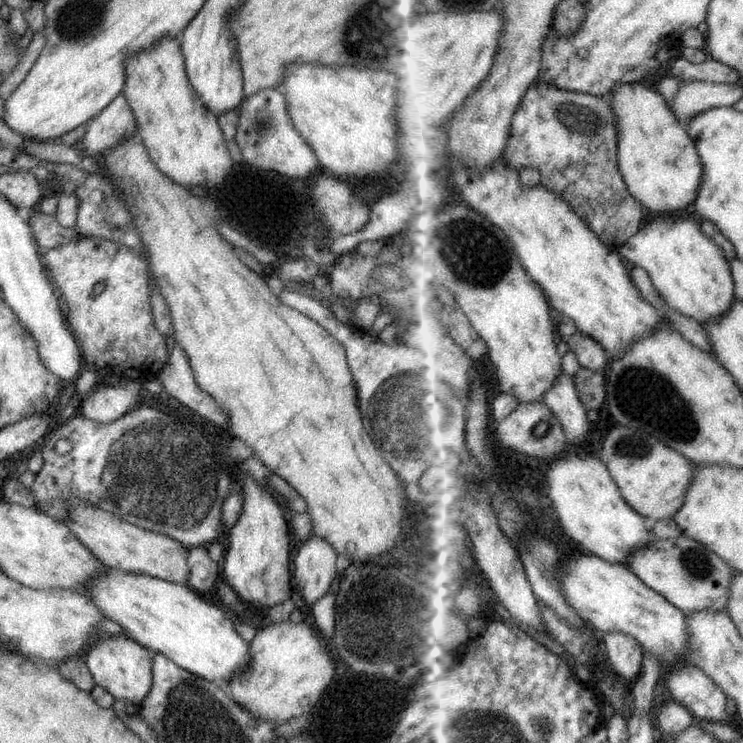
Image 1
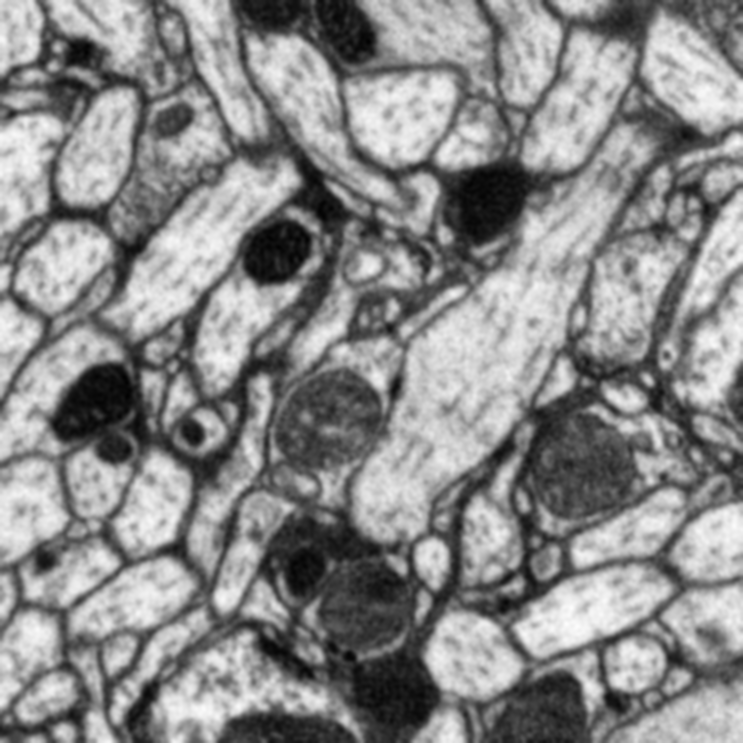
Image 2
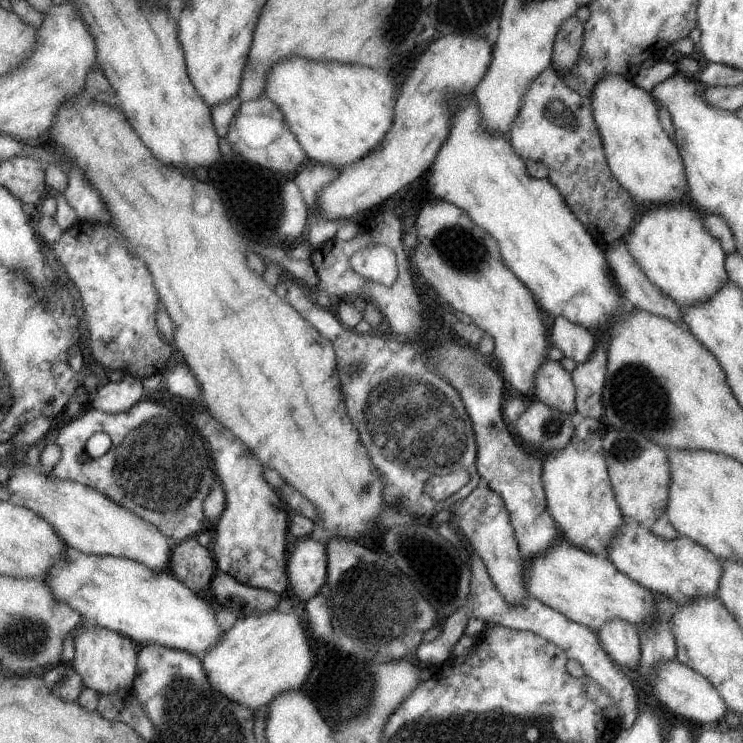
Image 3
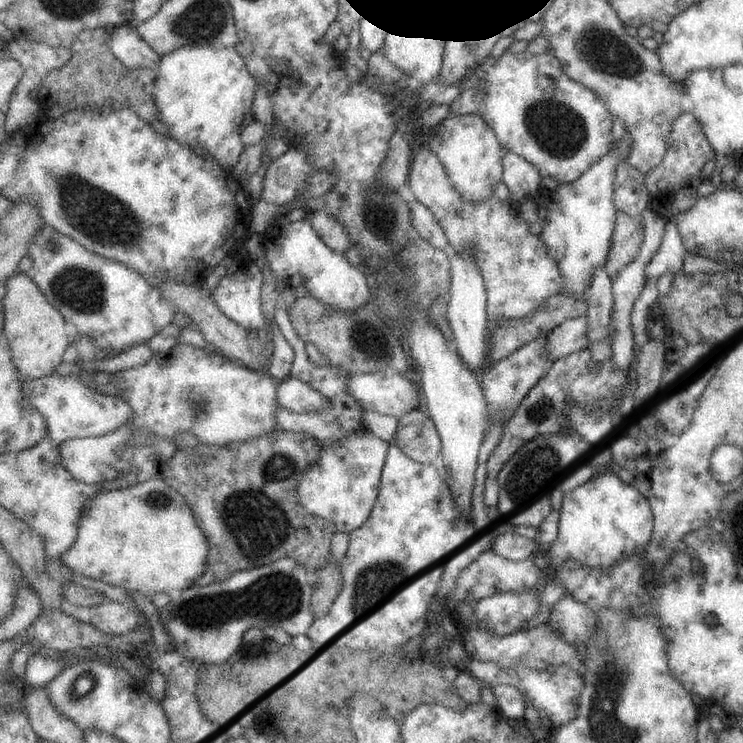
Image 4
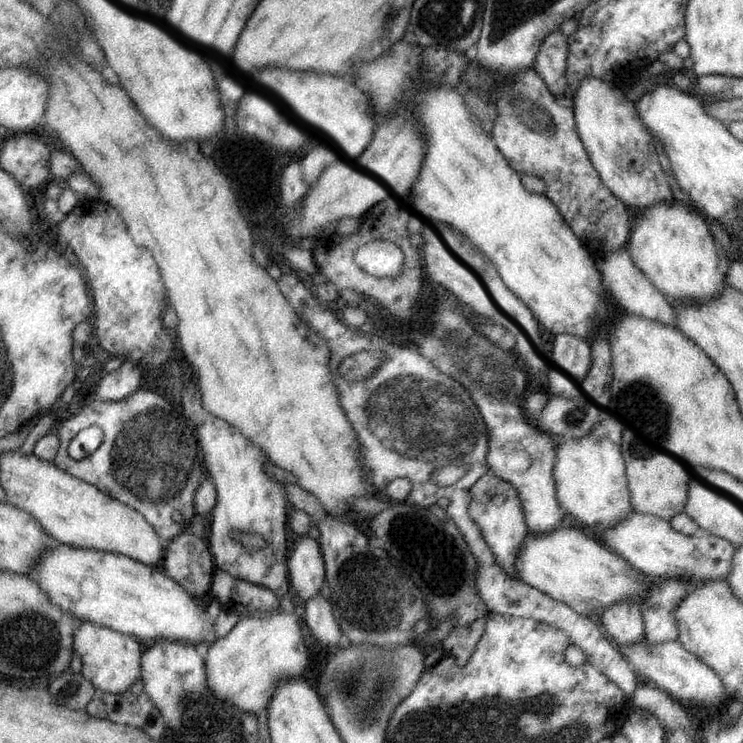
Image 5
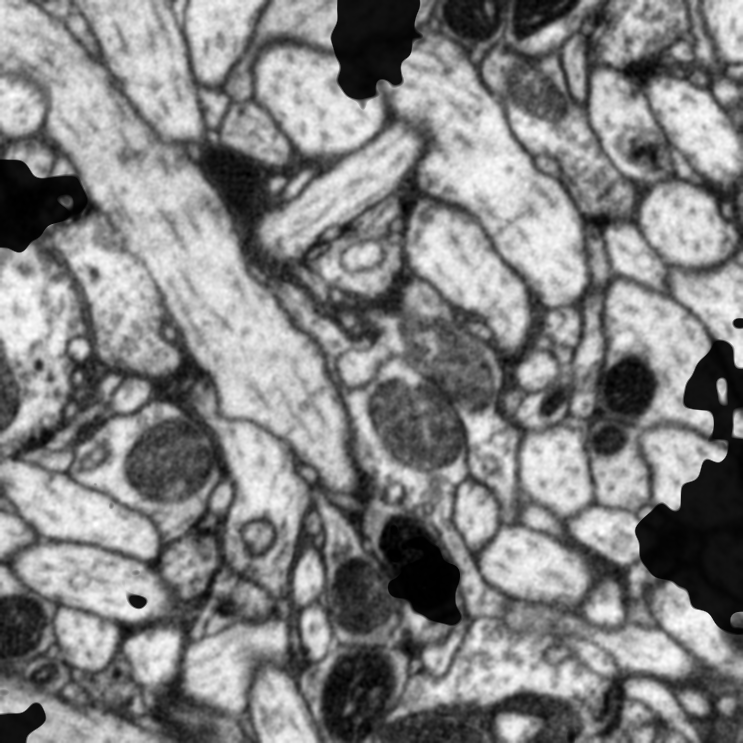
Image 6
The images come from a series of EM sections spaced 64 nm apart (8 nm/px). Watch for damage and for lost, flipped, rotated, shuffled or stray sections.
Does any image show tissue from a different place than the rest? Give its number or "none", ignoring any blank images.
4

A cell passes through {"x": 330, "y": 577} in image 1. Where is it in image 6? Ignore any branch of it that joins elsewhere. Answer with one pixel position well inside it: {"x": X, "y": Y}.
{"x": 308, "y": 579}

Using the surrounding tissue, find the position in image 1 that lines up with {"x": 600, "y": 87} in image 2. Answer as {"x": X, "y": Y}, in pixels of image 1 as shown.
{"x": 149, "y": 92}

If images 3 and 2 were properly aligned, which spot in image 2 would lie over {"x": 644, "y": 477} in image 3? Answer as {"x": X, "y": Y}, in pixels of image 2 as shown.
{"x": 98, "y": 477}

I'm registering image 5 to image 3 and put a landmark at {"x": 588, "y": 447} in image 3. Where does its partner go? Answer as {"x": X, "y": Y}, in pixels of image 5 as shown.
{"x": 609, "y": 444}

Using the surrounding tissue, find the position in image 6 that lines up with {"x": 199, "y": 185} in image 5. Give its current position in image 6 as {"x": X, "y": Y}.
{"x": 190, "y": 197}

